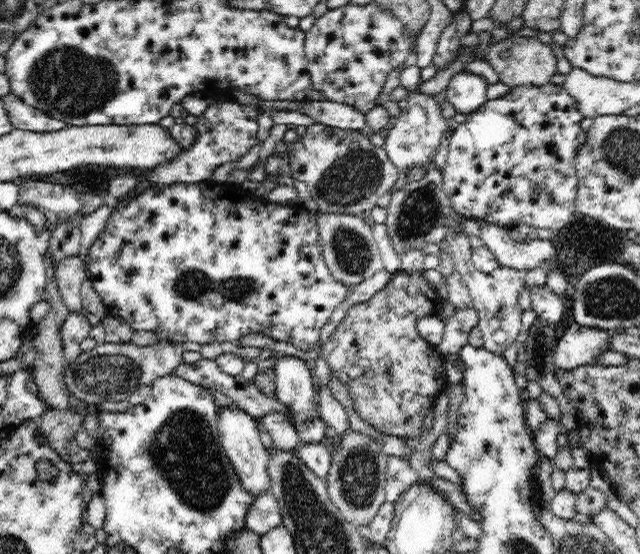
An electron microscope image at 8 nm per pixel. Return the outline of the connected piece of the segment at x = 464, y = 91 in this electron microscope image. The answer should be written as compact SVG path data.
M462 70L450 78L446 97L456 112L470 114L487 100L488 86L482 75Z

